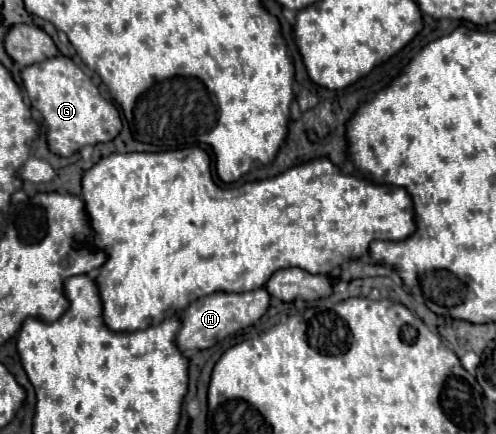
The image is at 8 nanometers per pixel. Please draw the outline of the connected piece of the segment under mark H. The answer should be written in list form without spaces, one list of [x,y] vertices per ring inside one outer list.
[[[264,289],[248,291],[248,293],[216,293],[196,299],[180,317],[180,331],[176,335],[176,347],[186,353],[192,349],[210,349],[224,337],[256,323],[268,309],[270,295]]]

